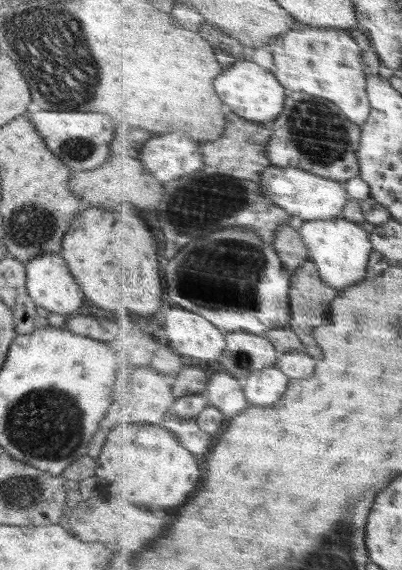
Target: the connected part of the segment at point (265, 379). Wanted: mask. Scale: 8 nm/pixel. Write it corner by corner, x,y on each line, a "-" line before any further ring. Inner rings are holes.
278,365
256,371
244,379
244,392
251,406
278,404
290,385
290,377

